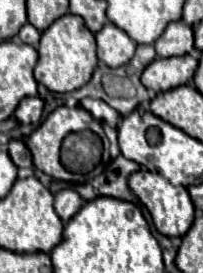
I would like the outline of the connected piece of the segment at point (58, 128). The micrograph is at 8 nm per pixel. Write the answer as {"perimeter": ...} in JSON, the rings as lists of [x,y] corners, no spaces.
{"perimeter":[[[61,105],[61,107],[57,107],[55,111],[51,111],[49,117],[33,131],[33,133],[29,135],[29,139],[27,139],[27,147],[29,147],[31,155],[33,155],[35,167],[37,167],[39,171],[51,175],[53,179],[61,179],[61,181],[67,181],[67,183],[83,183],[89,175],[81,175],[81,173],[71,173],[71,171],[67,171],[67,169],[63,167],[63,163],[61,163],[61,157],[59,157],[59,149],[61,149],[63,139],[65,139],[71,131],[83,131],[83,129],[91,129],[93,133],[101,133],[101,137],[105,137],[101,123],[99,123],[97,119],[93,119],[93,117],[89,115],[89,111],[85,111],[85,109],[79,107],[79,105],[77,105],[77,107]]]}

